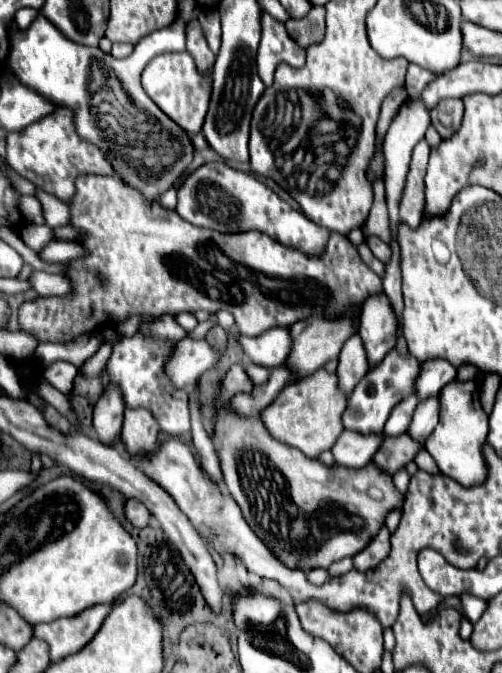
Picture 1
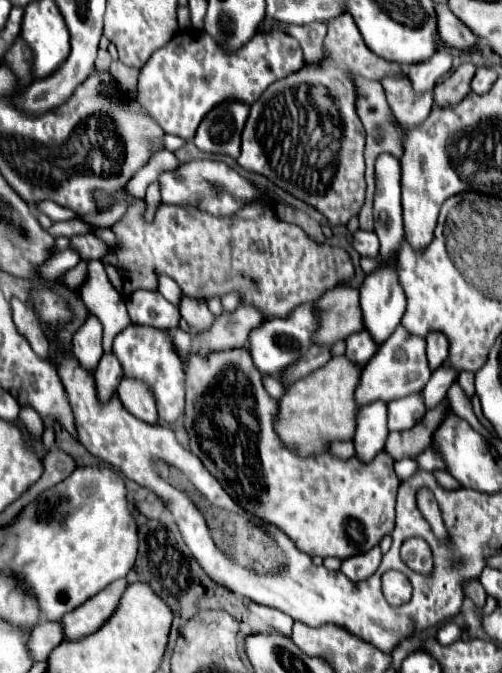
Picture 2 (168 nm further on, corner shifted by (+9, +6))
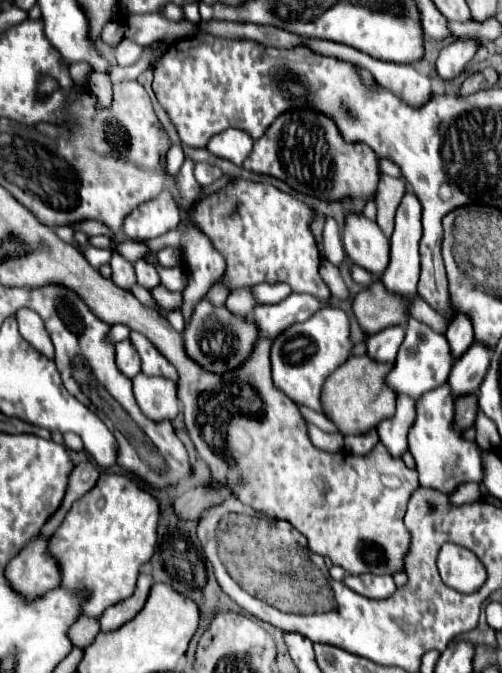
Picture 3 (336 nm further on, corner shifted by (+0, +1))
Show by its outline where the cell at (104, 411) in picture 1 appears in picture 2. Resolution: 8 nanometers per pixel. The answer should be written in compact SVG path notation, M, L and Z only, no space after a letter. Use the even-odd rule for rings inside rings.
M113 353L103 355L97 369L95 369L95 385L97 385L97 399L107 403L117 393L117 385L121 383L121 365Z

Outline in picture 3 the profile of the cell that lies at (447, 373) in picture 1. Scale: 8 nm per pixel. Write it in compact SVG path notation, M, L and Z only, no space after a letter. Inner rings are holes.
M456 314L446 330L446 338L450 342L452 354L456 358L462 356L470 348L470 344L474 342L474 328L472 328L470 318L466 314Z

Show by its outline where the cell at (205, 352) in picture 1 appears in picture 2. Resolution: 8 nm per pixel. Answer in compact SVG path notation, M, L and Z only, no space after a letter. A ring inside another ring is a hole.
M239 305L237 311L219 315L209 331L197 333L197 337L195 337L197 351L195 353L201 357L207 357L209 353L215 353L215 351L245 347L249 329L257 327L261 321L263 321L263 317L261 317L261 313L257 313L257 309Z

